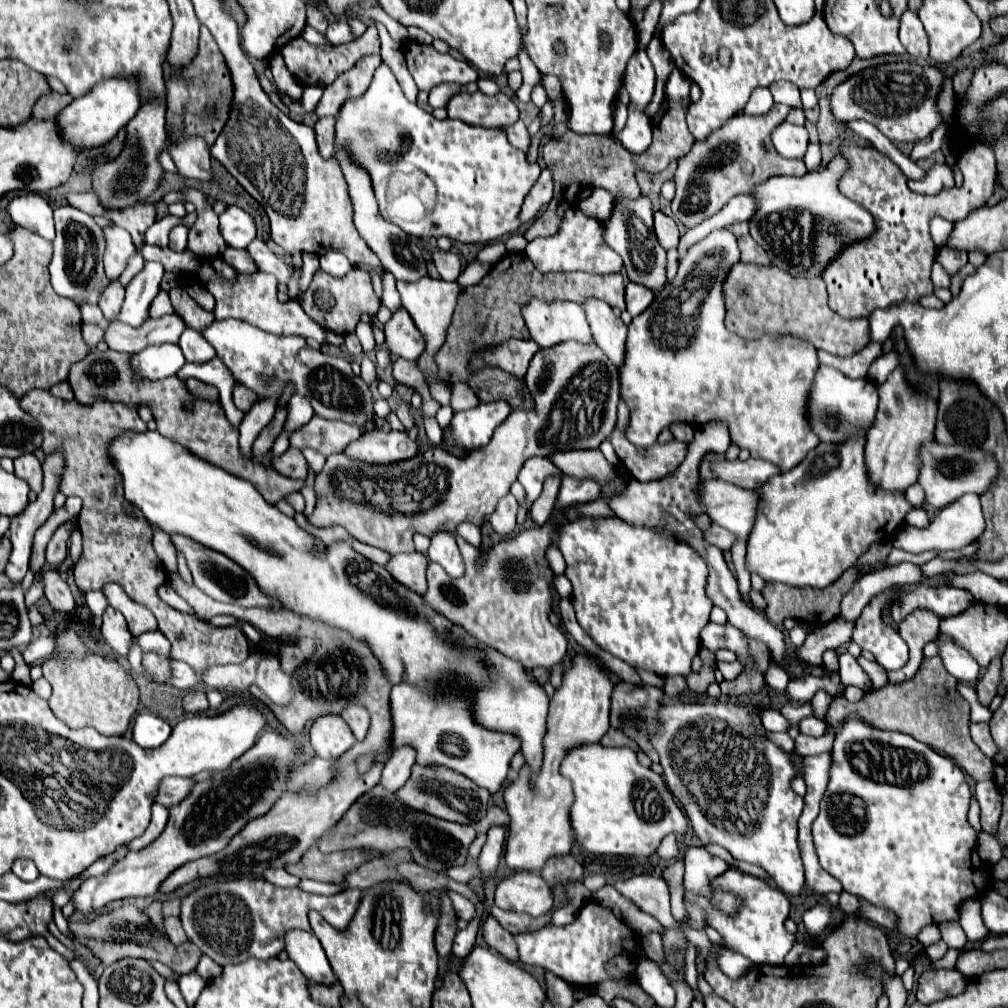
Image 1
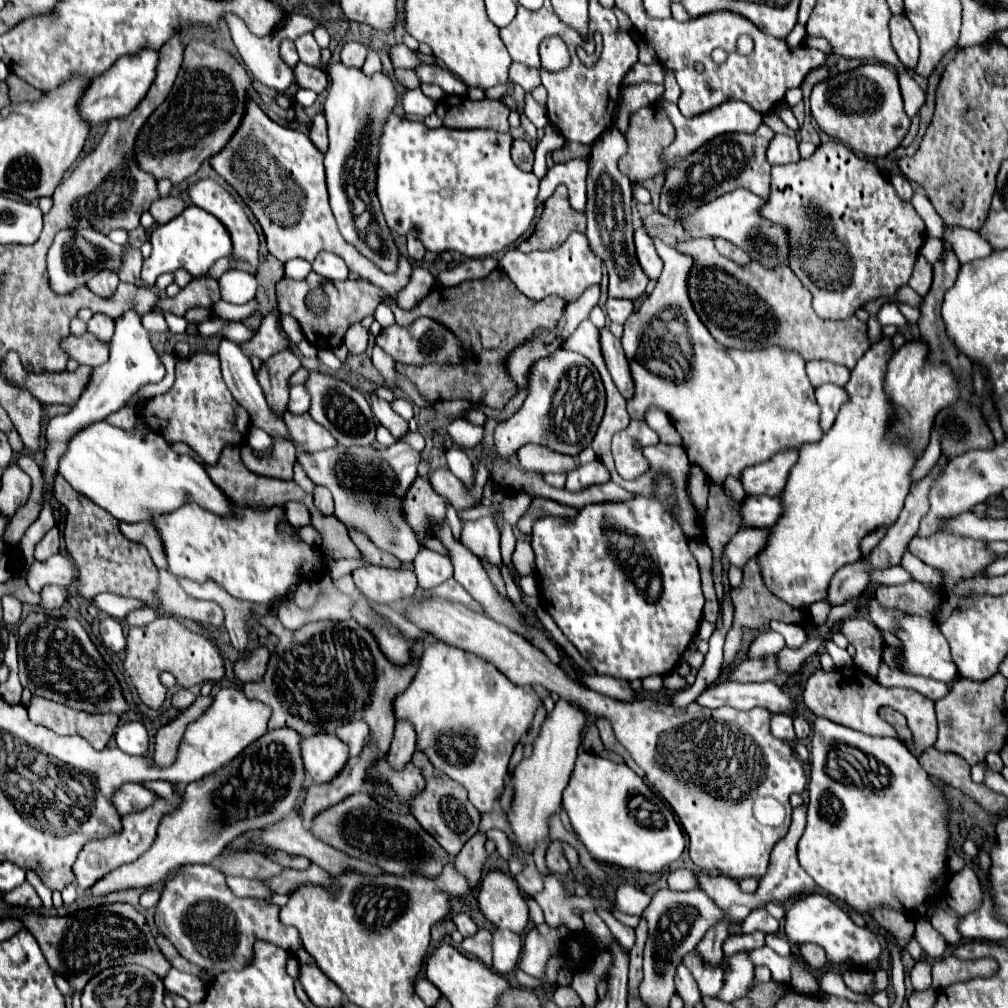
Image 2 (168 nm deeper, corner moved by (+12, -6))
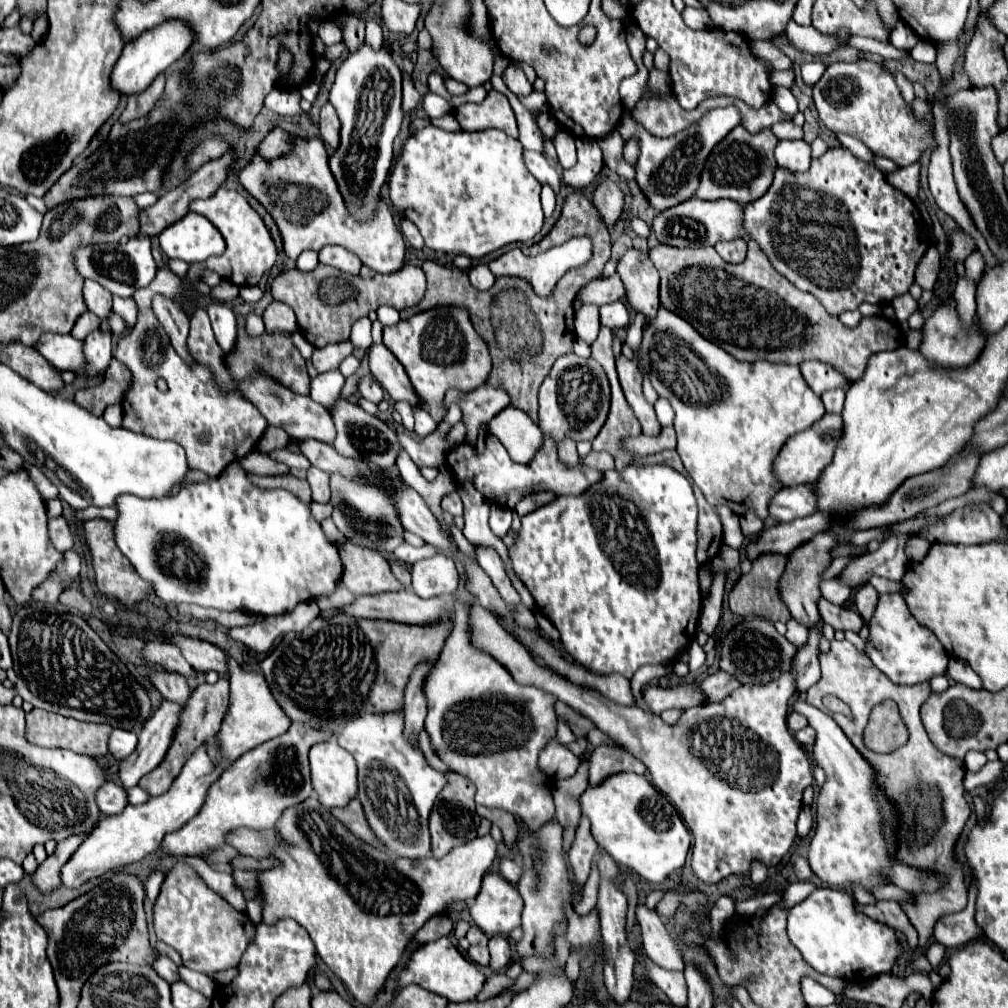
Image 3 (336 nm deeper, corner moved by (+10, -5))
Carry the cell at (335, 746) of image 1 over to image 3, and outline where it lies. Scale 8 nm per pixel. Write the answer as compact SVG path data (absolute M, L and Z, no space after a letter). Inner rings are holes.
M336 737L310 749L312 787L324 807L344 807L358 789L354 757L338 747Z

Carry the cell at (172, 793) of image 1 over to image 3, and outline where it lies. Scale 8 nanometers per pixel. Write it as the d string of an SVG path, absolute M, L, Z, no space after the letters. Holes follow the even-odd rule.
M104 783L96 793L96 803L104 815L120 815L128 805L128 791L116 783Z

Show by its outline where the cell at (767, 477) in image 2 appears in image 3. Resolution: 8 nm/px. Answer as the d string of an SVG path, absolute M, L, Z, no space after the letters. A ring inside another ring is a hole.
M824 415L820 421L816 421L810 429L796 433L794 437L790 437L782 451L778 453L778 457L774 459L772 465L772 473L774 477L784 485L784 487L796 487L802 483L814 483L818 479L818 475L822 473L822 469L832 461L836 443L842 435L842 419L840 415Z

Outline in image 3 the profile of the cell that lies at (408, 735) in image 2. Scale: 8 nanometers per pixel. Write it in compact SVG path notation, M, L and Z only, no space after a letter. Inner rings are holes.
M428 663L414 669L408 685L406 685L406 699L404 699L404 737L418 745L418 735L424 729L424 717L426 717L426 697L422 695L422 681L428 675Z

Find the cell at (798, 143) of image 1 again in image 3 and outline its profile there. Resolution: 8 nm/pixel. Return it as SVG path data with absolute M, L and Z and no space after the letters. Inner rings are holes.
M804 139L780 141L774 151L776 163L788 171L806 171L810 167L810 145Z

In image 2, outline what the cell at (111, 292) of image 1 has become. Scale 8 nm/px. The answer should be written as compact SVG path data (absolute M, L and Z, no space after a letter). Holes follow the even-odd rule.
M94 314L92 320L88 322L88 332L94 334L100 342L108 344L114 334L114 320L106 314Z

